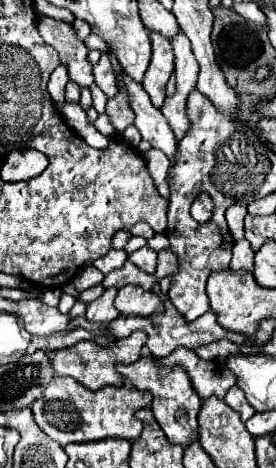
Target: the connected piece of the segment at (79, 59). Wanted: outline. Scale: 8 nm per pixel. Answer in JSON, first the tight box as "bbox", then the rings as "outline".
{"bbox":[39,17,93,87],"outline":[[[39,17],[39,35],[45,43],[49,43],[57,53],[61,63],[69,71],[69,79],[79,83],[81,87],[89,87],[93,83],[93,65],[87,59],[87,45],[77,37],[77,31],[71,23],[57,21],[53,17]]]}

